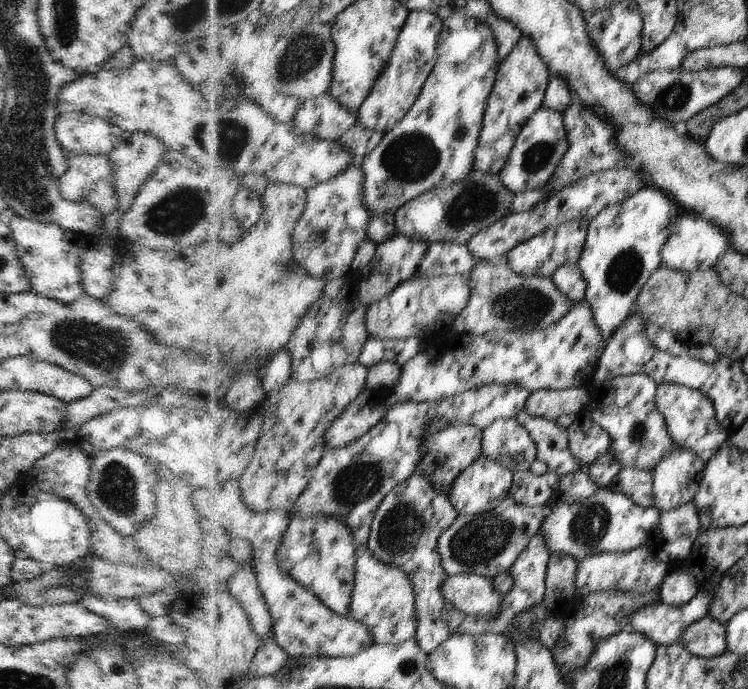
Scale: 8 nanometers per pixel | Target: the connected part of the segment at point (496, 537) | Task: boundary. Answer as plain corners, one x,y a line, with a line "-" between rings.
510,496
504,498
499,506
484,513
482,516
477,515
458,515
455,525
448,529
440,539
440,550
443,553
443,565
448,571
449,576
458,574
479,574
484,578
493,579
499,574
510,569
510,566
516,562
516,558
528,546
531,536
537,533
545,518
545,506
524,506
524,504
516,504

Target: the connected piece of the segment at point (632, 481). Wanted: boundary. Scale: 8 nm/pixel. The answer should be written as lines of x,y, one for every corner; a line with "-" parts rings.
621,468
621,471
612,479
613,490
623,491
641,507
654,507
653,474
640,468

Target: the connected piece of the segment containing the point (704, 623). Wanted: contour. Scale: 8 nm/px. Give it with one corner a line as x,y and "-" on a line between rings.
706,616
686,628
682,643
697,657
719,657
727,652
727,627

